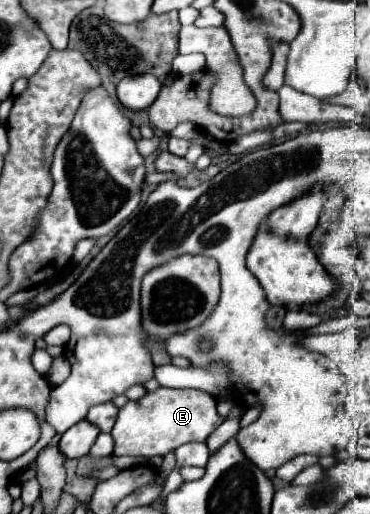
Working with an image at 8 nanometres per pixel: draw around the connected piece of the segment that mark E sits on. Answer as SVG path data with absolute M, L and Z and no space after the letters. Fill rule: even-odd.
M158 387L152 393L146 393L140 401L128 401L116 417L116 423L110 431L114 439L114 455L130 457L154 457L166 455L176 447L190 441L206 441L208 435L224 421L216 411L216 399L198 389L168 389Z

